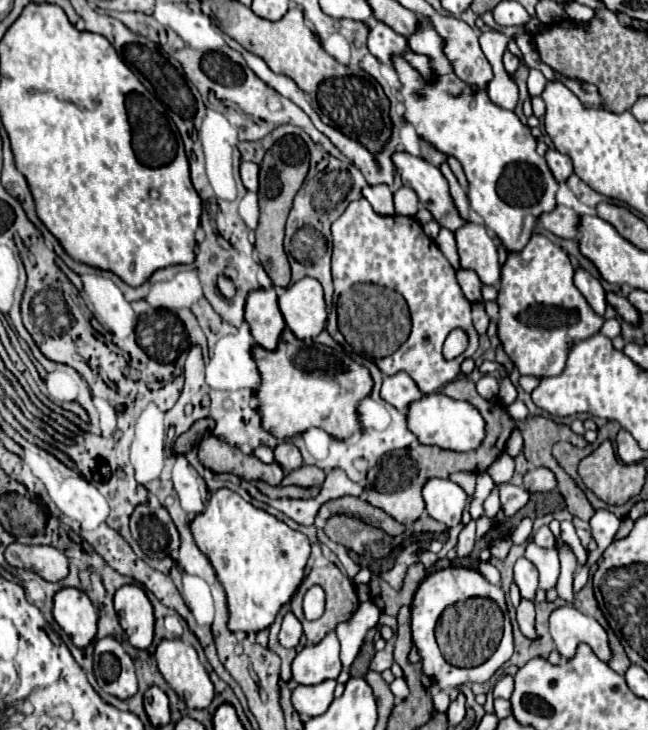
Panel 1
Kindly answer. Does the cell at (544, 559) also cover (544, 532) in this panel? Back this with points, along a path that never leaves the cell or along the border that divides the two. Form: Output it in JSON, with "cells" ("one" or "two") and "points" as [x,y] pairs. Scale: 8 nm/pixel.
{"cells":"two","points":[[532,540],[542,548],[554,549],[558,551]]}

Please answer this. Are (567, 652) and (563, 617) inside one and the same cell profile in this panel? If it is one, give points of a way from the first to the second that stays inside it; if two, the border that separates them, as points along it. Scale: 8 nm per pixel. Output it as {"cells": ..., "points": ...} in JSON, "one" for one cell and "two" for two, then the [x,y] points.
{"cells":"one","points":[[571,634]]}

